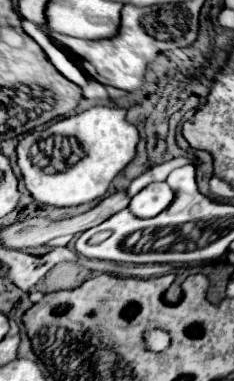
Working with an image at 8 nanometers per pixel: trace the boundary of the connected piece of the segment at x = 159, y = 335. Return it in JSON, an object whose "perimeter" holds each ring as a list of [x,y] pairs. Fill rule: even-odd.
{"perimeter":[[[150,330],[150,332],[146,332],[146,346],[148,346],[148,350],[160,352],[160,350],[164,350],[168,346],[168,342],[170,342],[170,338],[162,330]]]}

